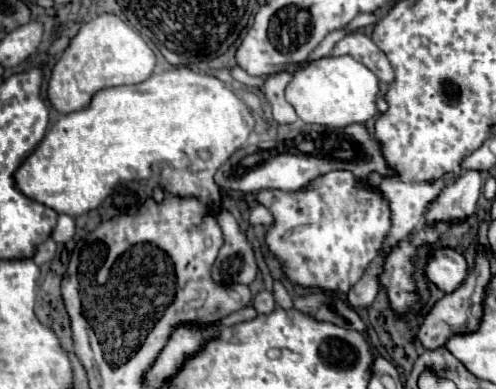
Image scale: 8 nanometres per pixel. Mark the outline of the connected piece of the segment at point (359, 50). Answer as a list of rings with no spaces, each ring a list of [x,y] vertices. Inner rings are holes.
[[[353,32],[343,40],[339,40],[333,48],[333,56],[345,56],[345,54],[363,62],[383,84],[391,84],[395,80],[395,74],[387,56],[375,46],[375,42],[369,36],[361,32]]]

